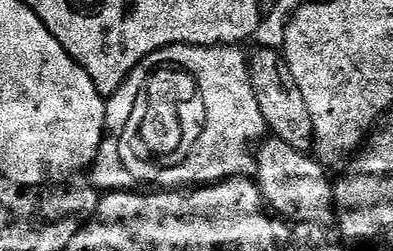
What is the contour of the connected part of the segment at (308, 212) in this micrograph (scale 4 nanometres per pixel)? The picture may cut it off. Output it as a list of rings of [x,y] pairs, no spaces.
[[[267,138],[258,145],[254,153],[254,179],[263,194],[266,207],[276,217],[284,216],[295,224],[326,225],[327,219],[333,216],[333,184],[325,173],[324,165],[308,153],[293,150],[293,146],[284,140]]]

